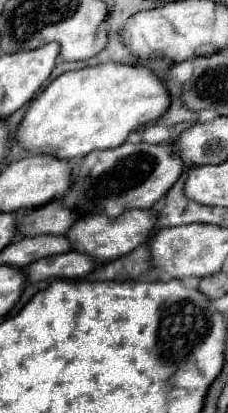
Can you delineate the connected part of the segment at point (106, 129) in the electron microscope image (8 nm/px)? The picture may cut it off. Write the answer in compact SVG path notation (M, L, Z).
M102 63L94 67L84 67L80 71L68 71L56 77L32 101L16 137L26 147L28 153L46 153L60 159L78 159L78 157L86 157L92 151L114 149L126 143L130 133L164 117L168 107L170 107L168 87L164 79L160 79L152 69L130 63Z

